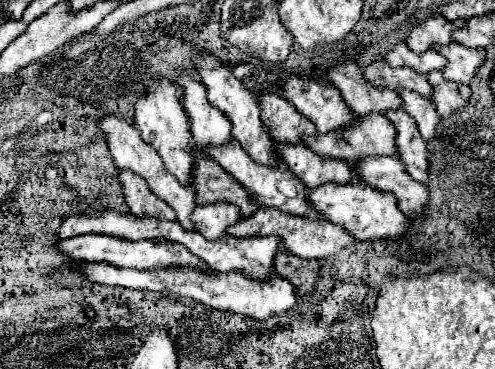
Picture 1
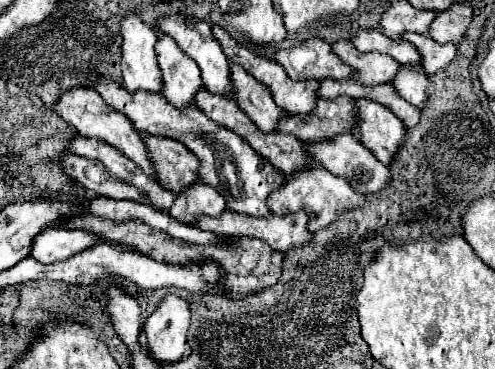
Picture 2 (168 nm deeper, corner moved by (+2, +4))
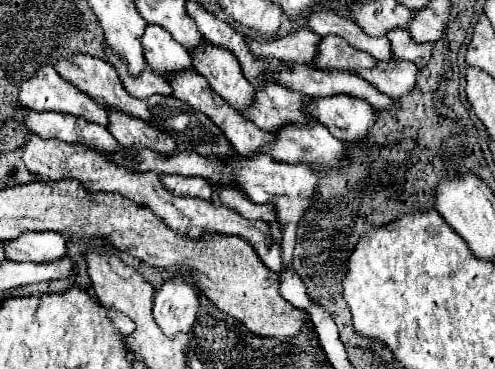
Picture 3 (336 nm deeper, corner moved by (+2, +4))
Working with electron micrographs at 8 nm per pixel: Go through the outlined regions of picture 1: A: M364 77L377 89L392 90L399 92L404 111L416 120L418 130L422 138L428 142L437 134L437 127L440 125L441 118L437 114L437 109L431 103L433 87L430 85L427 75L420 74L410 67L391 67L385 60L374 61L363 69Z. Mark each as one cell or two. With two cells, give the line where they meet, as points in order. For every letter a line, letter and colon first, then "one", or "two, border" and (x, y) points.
A: two, border (398, 91), (405, 88), (430, 98)

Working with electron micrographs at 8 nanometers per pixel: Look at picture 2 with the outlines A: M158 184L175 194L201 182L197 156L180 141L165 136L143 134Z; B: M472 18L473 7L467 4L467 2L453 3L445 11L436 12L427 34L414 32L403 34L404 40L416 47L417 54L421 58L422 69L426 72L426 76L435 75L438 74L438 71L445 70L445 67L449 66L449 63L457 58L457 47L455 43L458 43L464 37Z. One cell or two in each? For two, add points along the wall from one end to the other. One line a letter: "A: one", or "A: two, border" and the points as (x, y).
A: one
B: two, border (426, 35), (440, 43), (452, 42), (454, 44)

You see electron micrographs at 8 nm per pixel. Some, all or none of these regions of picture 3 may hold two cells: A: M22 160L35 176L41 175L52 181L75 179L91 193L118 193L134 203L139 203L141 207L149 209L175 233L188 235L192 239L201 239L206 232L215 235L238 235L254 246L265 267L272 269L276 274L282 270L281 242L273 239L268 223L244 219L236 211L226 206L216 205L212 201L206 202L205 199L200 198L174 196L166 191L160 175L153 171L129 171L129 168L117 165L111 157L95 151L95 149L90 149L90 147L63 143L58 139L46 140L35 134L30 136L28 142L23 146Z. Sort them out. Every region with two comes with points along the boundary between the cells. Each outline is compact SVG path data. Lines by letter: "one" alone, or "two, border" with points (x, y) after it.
A: one

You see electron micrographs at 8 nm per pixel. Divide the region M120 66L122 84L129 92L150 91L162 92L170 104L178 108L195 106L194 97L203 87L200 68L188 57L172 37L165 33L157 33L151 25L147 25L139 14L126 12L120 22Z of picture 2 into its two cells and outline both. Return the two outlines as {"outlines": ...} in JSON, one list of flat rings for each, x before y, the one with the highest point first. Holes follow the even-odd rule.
{"outlines":[[[126,12,124,19,120,22,120,66,122,69,122,84,129,92,136,91,162,91,162,73,158,68,156,60,156,52,154,45,157,41,157,32,152,29,151,25,147,25,139,14]],[[165,33,157,34,154,51,162,73,162,95,178,108,195,106,196,92,203,87,200,68,196,62]]]}

